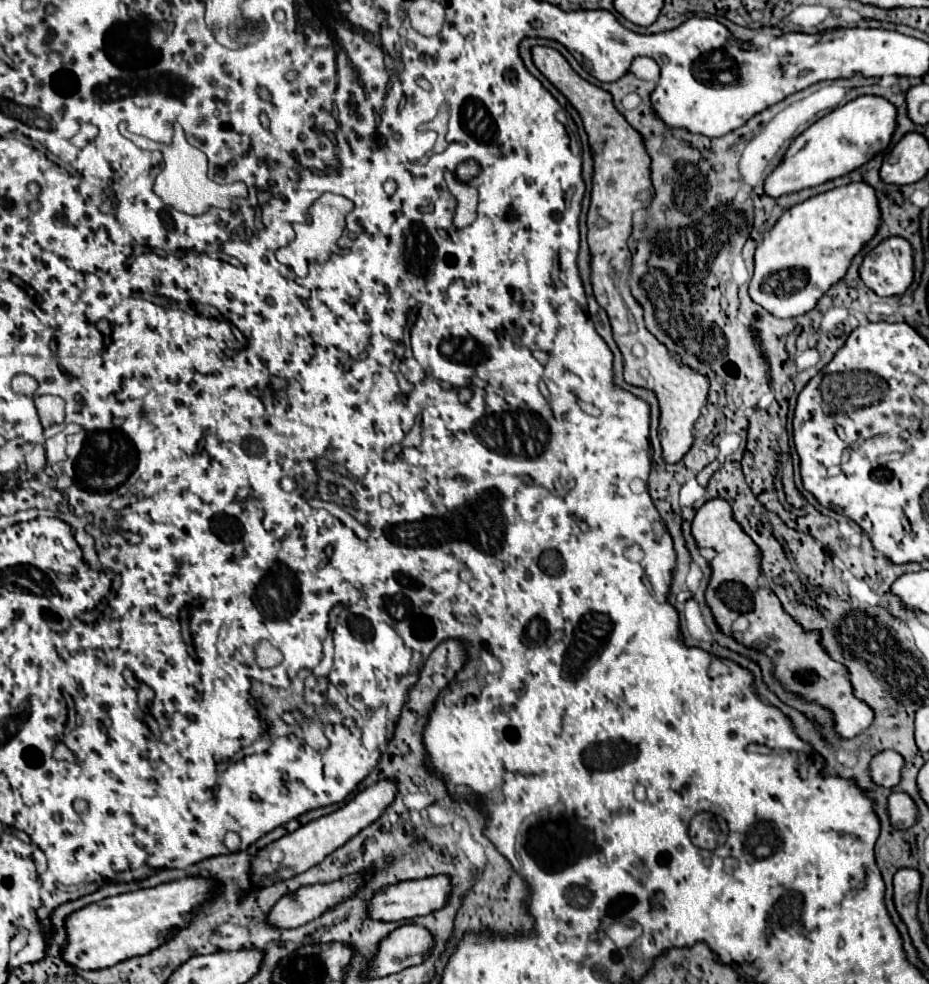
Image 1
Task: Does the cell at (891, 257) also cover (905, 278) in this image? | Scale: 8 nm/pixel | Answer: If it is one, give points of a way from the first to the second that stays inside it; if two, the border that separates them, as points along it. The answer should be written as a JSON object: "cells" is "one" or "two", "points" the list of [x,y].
{"cells":"one","points":[[899,279]]}

